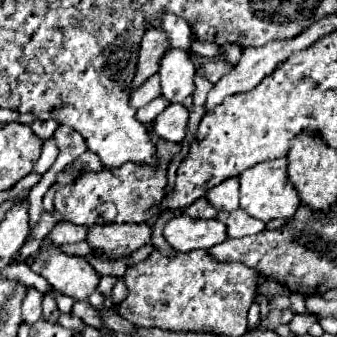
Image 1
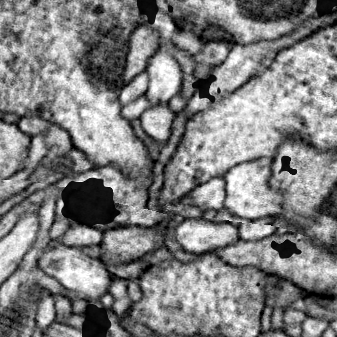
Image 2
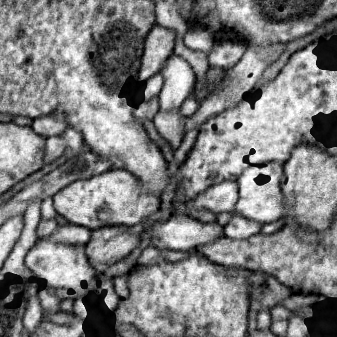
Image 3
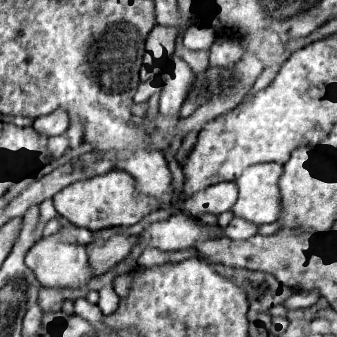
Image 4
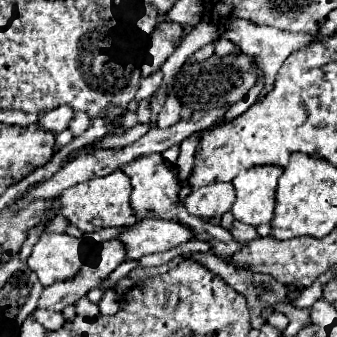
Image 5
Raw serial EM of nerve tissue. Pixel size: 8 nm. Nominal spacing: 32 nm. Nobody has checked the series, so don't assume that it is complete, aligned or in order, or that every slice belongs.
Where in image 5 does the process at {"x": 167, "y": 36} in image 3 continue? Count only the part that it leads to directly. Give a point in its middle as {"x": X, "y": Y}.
{"x": 163, "y": 42}

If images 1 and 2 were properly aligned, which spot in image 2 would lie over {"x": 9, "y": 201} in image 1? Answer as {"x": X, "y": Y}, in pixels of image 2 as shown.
{"x": 22, "y": 203}

